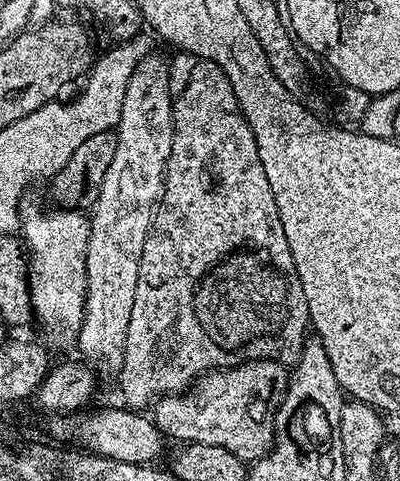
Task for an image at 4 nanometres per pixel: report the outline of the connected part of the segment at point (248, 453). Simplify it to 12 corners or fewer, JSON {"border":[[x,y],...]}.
{"border":[[248,361],[159,398],[175,443],[254,463],[275,441],[288,370]]}

